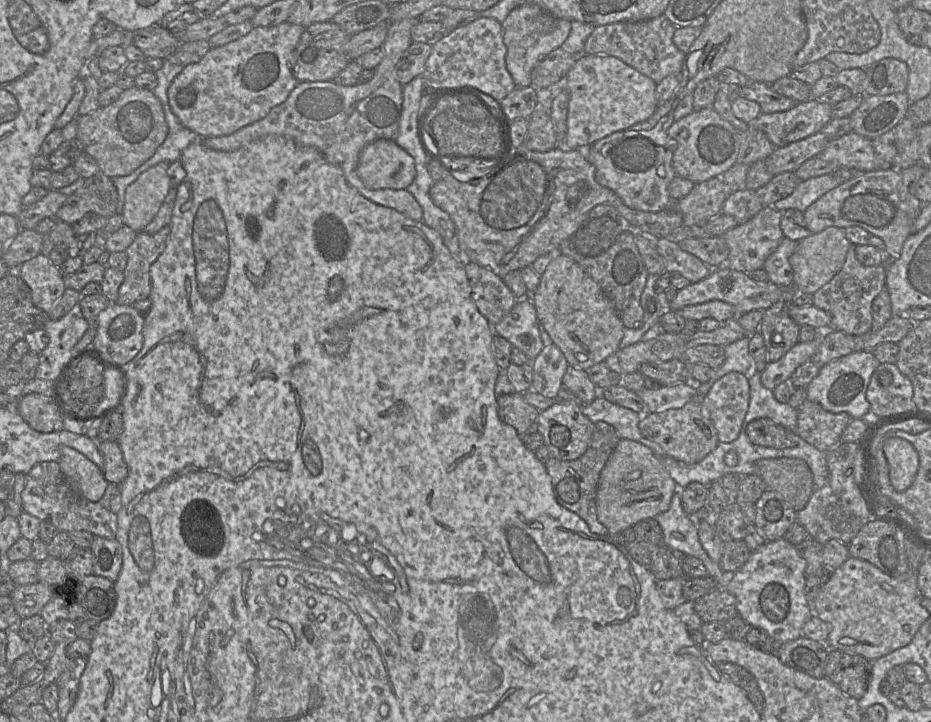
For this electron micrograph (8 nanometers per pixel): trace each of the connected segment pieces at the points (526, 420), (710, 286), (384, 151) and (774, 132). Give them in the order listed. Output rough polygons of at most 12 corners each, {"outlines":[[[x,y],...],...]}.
{"outlines":[[[517,392],[497,397],[501,421],[519,435],[540,413]],[[728,267],[678,290],[667,309],[721,300],[736,320],[767,310],[783,288]],[[391,139],[361,150],[369,189],[406,189],[414,159]],[[810,99],[748,125],[780,148],[821,131],[831,105]]]}

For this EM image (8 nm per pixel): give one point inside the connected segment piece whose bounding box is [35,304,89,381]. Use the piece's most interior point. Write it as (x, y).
(64, 333)

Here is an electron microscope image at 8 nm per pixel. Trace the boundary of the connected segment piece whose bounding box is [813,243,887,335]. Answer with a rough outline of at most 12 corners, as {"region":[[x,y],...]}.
{"region":[[851,243],[841,270],[813,294],[828,330],[863,335],[886,266],[865,266]]}

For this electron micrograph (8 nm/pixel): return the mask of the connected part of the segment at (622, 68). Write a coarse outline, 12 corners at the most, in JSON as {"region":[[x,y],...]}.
{"region":[[582,53],[563,79],[564,141],[591,146],[656,112],[657,84]]}

